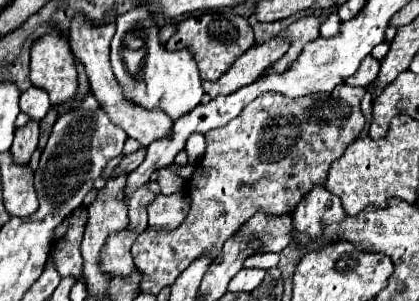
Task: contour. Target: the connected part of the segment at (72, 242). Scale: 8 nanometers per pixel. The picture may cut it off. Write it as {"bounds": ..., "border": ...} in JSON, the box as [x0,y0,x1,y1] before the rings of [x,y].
{"bounds":[51,215,85,279],"border":[[[75,215],[67,235],[53,247],[51,259],[55,261],[57,271],[61,277],[75,277],[81,279],[81,269],[83,269],[83,259],[81,259],[81,239],[83,239],[83,227],[85,227],[83,215]]]}

